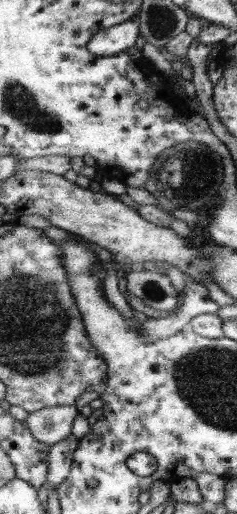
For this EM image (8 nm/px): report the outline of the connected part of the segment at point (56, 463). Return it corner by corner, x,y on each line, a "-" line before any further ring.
70,434
66,439
50,446
48,460
48,485
57,487
66,480
72,468
73,453
76,451
79,439

